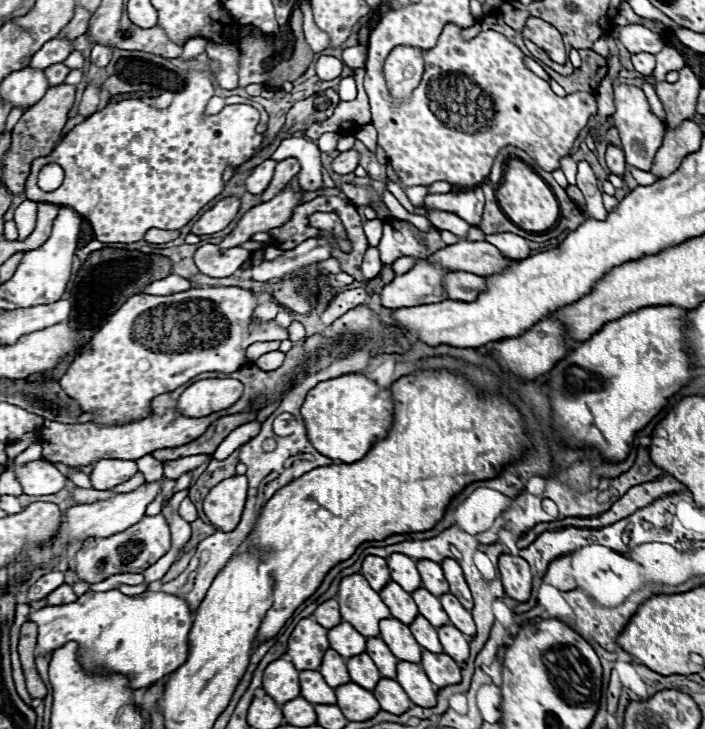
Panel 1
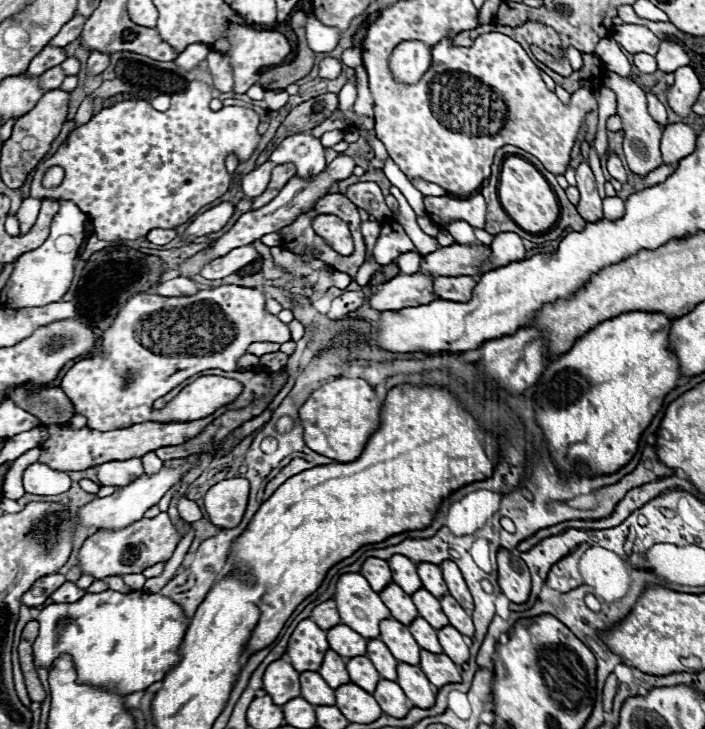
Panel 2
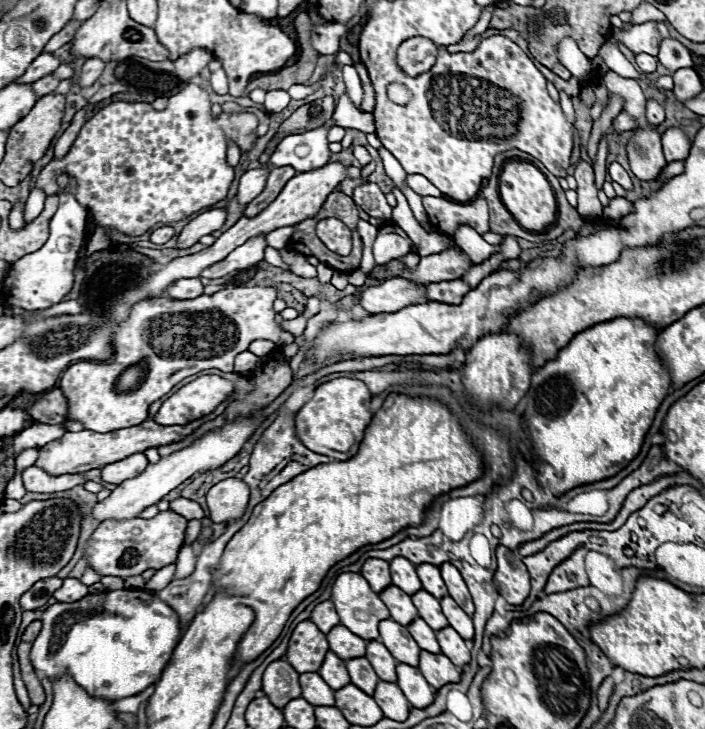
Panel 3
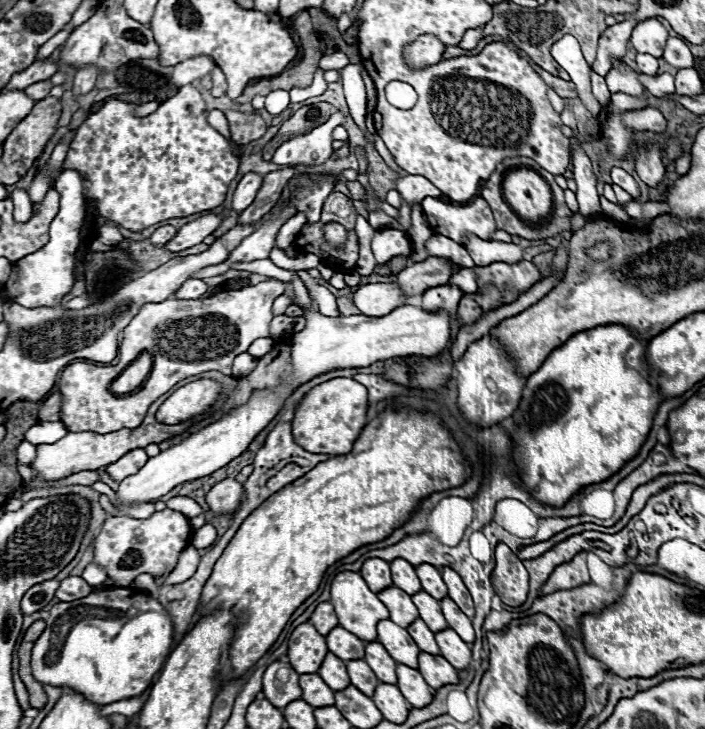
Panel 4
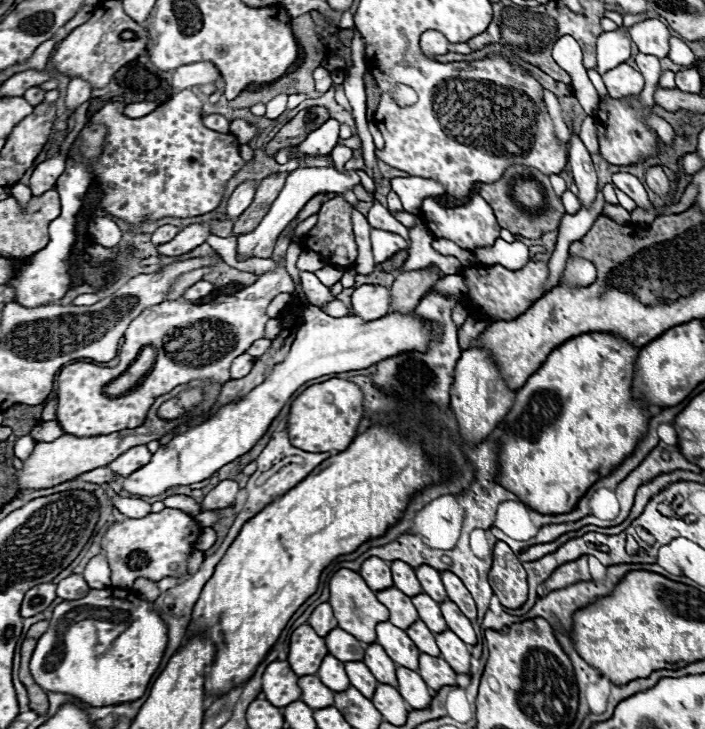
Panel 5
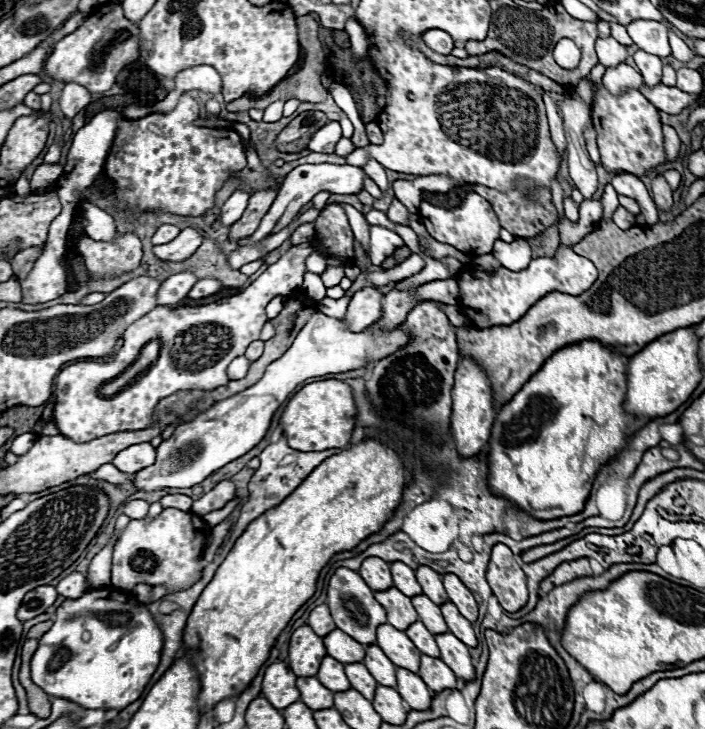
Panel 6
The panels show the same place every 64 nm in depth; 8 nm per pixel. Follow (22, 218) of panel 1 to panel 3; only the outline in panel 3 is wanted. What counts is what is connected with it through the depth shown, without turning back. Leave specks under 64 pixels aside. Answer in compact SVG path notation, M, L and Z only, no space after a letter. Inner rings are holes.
M32 188L28 200L26 200L26 212L24 212L24 218L26 218L26 224L30 220L34 220L42 208L44 208L44 200L46 200L46 194L40 190L40 188Z

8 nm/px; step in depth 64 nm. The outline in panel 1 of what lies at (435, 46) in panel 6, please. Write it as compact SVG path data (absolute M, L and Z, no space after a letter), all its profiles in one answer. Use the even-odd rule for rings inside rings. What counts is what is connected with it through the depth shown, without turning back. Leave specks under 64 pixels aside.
M398 46L384 64L384 76L392 96L408 98L420 84L424 72L424 50L414 46Z

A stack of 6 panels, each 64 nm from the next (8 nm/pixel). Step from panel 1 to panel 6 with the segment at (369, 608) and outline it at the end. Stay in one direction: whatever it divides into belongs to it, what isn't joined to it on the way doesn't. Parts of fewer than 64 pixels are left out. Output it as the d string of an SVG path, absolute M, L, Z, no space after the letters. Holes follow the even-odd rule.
M338 568L330 582L328 582L328 596L326 604L330 606L332 618L336 622L336 628L352 636L364 646L370 646L376 642L376 628L386 622L384 608L374 600L374 590L368 588L368 584L362 580L362 576L350 568Z

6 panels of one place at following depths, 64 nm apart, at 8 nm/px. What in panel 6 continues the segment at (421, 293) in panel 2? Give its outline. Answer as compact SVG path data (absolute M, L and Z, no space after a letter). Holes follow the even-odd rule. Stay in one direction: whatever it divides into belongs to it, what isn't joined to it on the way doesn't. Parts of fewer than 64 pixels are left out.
M364 288L356 292L346 310L346 324L352 332L362 332L380 318L380 300L382 294L376 288Z

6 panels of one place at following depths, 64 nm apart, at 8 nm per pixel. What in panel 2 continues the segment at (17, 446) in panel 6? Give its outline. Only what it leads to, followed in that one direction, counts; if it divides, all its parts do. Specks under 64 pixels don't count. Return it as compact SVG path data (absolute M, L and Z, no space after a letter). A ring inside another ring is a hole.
M32 448L28 452L24 452L20 458L16 458L4 478L4 486L2 486L2 496L4 498L10 498L10 500L18 500L24 496L24 488L22 488L22 472L38 462L38 456L40 456L40 448Z

